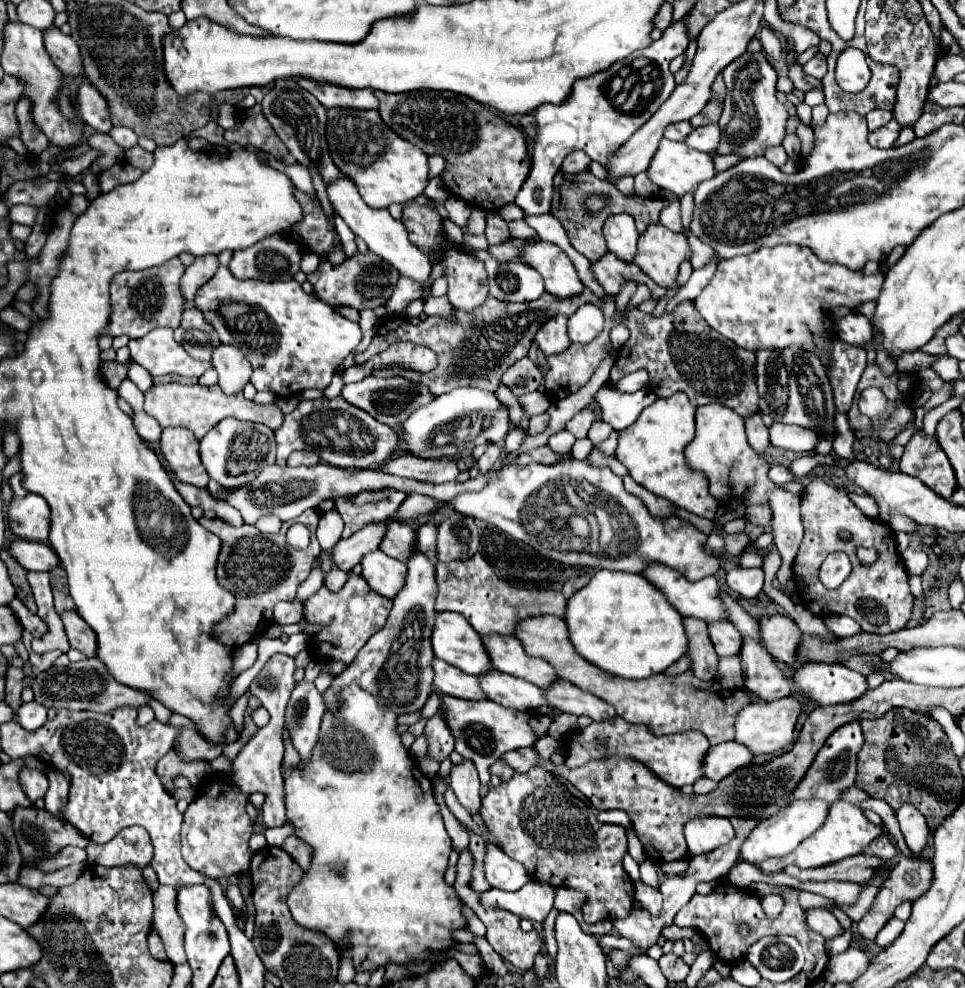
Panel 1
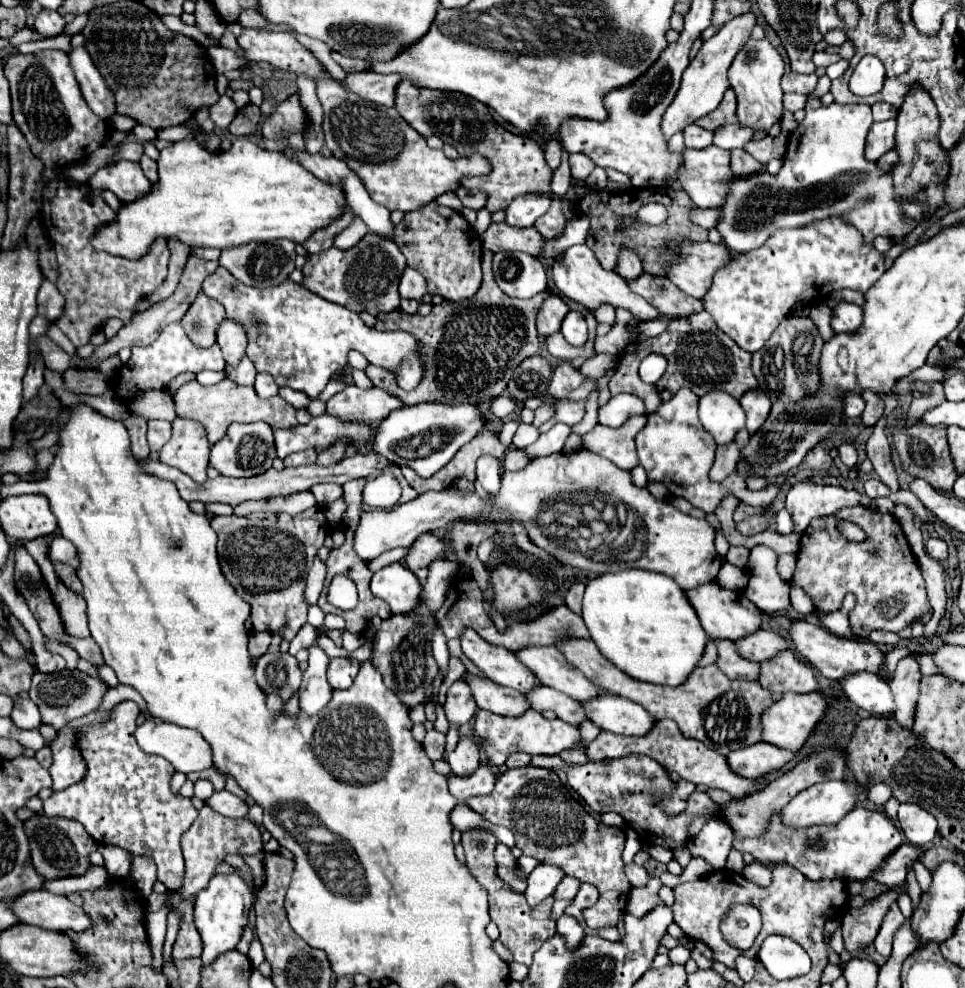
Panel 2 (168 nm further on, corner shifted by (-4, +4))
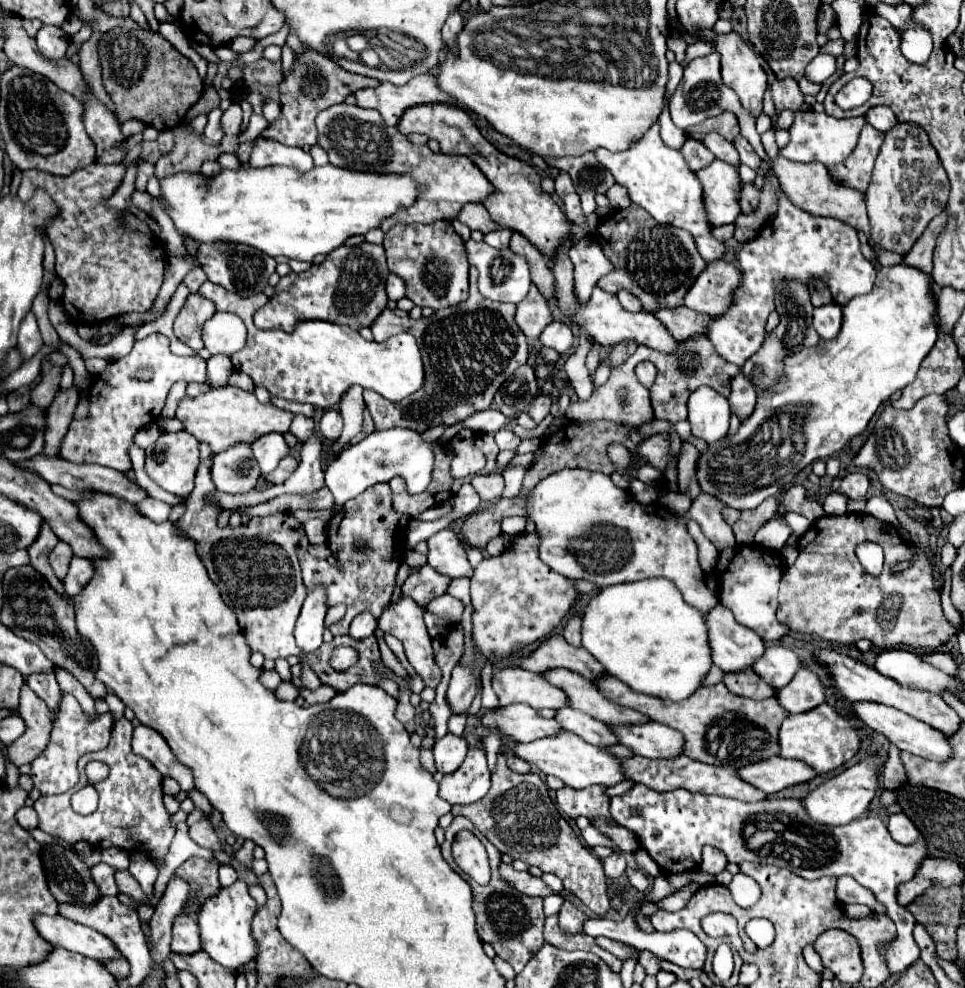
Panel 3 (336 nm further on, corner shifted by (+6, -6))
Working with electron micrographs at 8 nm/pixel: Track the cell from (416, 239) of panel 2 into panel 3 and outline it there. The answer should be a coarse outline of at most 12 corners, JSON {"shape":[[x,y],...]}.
{"shape":[[448,220],[394,224],[388,268],[420,308],[468,298],[468,258]]}

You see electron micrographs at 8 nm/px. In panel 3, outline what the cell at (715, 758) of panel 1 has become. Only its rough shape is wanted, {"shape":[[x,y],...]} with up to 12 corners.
{"shape":[[774,756],[740,768],[738,776],[774,794],[812,780],[804,762]]}

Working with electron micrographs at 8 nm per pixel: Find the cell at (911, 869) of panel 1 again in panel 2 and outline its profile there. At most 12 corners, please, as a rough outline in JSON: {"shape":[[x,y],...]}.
{"shape":[[888,890],[872,904],[842,916],[844,948],[862,952],[874,942],[890,904],[904,890]]}

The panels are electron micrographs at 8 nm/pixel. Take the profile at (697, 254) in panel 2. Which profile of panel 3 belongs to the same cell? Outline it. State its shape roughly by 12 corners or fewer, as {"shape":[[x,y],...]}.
{"shape":[[726,260],[706,264],[684,296],[684,306],[722,314],[740,282]]}

